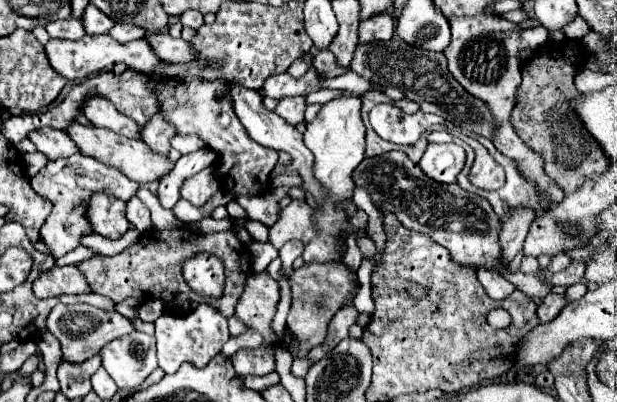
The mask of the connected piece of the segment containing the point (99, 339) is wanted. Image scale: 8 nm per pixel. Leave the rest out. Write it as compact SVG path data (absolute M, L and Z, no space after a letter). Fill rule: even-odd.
M60 303L50 311L46 325L48 325L48 331L60 341L62 363L74 363L74 365L98 355L98 351L108 341L134 331L132 323L124 315L116 311L104 311L92 305L62 305Z

